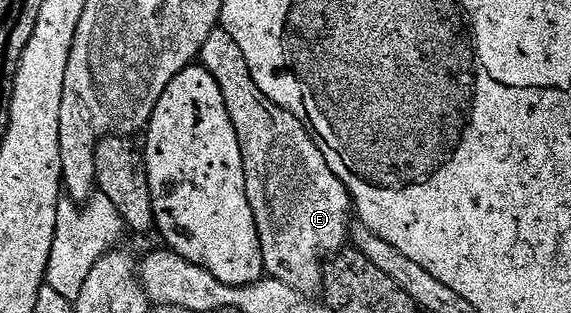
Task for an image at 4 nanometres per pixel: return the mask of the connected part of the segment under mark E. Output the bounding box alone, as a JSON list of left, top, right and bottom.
[198,27,354,294]

